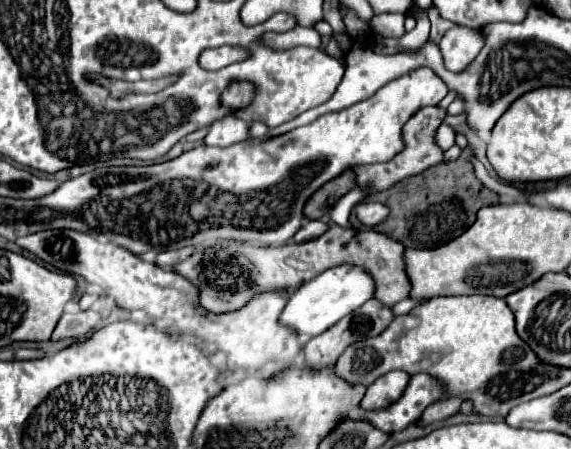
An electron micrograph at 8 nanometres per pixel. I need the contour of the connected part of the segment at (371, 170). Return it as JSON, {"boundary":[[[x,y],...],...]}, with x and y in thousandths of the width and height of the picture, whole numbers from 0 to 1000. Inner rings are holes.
{"boundary":[[[743,238],[736,243],[711,278],[708,278],[708,310],[711,310],[711,332],[708,341],[697,341],[687,359],[680,363],[658,363],[658,367],[634,367],[623,372],[623,408],[627,416],[641,416],[651,412],[655,425],[673,425],[683,421],[687,412],[694,412],[697,403],[704,403],[708,394],[718,390],[732,390],[739,381],[746,381],[757,367],[767,367],[778,359],[778,336],[764,323],[764,292],[774,278],[781,261],[781,243],[778,238]]]}

